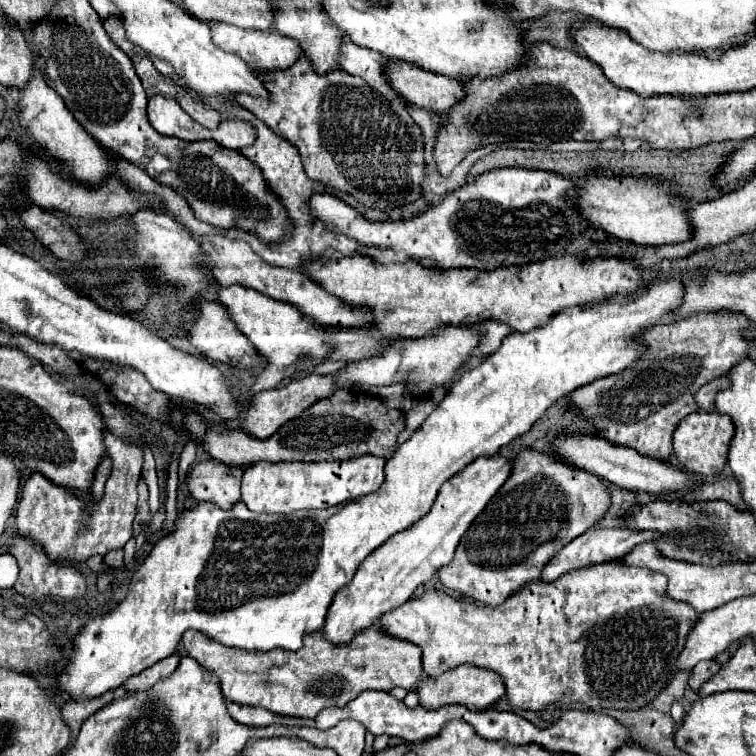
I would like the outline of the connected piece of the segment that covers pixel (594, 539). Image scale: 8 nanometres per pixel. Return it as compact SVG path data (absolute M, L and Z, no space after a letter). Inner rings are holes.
M592 528L592 530L584 532L584 536L578 536L568 546L564 546L548 562L548 566L544 568L544 574L540 576L540 580L552 582L552 580L560 578L564 572L570 572L574 568L582 568L582 566L588 566L588 564L596 564L596 562L606 562L606 560L620 558L620 556L628 554L634 546L638 546L638 532L636 530L630 530L630 528Z

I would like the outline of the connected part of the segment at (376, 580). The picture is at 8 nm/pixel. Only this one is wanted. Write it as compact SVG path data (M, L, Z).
M494 454L490 458L476 458L474 464L468 464L464 472L460 472L440 488L436 504L422 520L412 524L412 528L398 532L380 548L376 548L376 552L372 552L364 560L364 564L360 564L352 582L336 592L322 628L324 638L336 646L348 644L356 638L358 632L378 622L384 612L390 612L410 600L418 586L428 586L436 572L452 562L456 546L472 520L482 512L482 508L506 482L510 472L508 462L510 460L502 454Z

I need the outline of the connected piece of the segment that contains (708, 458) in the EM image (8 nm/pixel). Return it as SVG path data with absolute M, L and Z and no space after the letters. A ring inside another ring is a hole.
M692 412L674 430L674 456L684 468L688 468L688 472L714 476L724 468L728 460L726 456L732 436L734 436L734 424L732 420L728 420L728 416L716 412Z

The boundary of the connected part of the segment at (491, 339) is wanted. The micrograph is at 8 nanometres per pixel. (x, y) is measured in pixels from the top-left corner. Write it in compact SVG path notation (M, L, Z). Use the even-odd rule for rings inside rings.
M486 322L486 324L482 324L482 330L484 330L484 340L482 340L482 344L474 350L474 358L484 358L484 356L488 356L488 354L492 354L494 350L498 350L498 346L500 346L500 342L502 342L502 338L506 336L506 334L510 334L510 328L506 326L506 324L496 324L496 322Z

